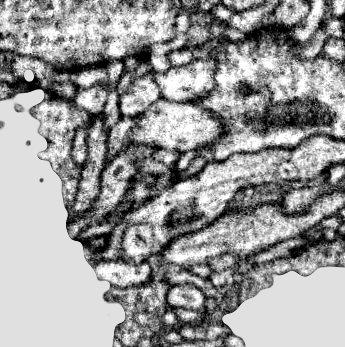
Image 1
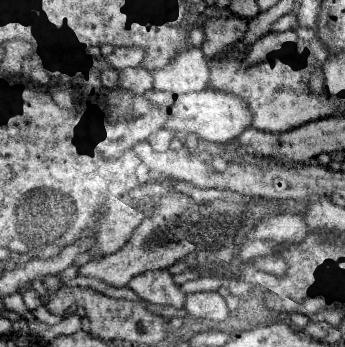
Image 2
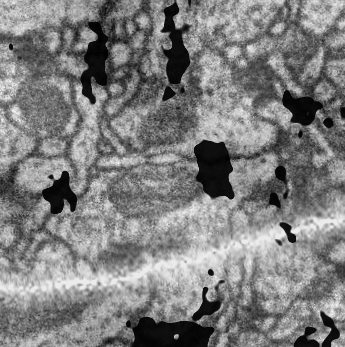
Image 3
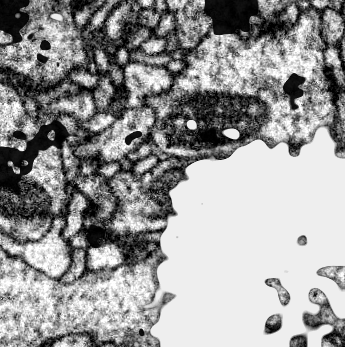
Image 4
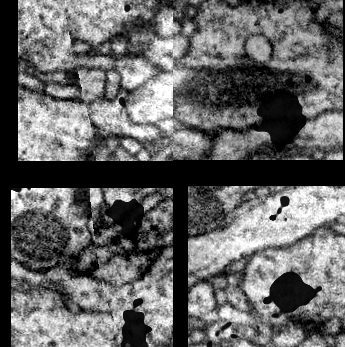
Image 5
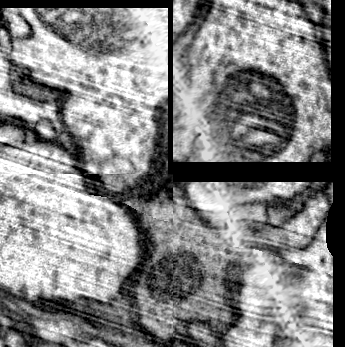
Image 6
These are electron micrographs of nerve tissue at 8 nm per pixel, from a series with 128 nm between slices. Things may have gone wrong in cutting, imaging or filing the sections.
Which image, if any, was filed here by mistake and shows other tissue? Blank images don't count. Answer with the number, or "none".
6

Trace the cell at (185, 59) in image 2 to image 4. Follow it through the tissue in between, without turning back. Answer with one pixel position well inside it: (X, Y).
(139, 80)

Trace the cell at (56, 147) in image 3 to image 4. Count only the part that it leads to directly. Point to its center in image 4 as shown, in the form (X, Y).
(102, 120)

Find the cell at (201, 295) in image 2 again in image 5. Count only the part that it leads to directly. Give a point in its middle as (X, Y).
(200, 300)

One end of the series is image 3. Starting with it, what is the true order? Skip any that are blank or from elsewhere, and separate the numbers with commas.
3, 4, 5, 1, 2

